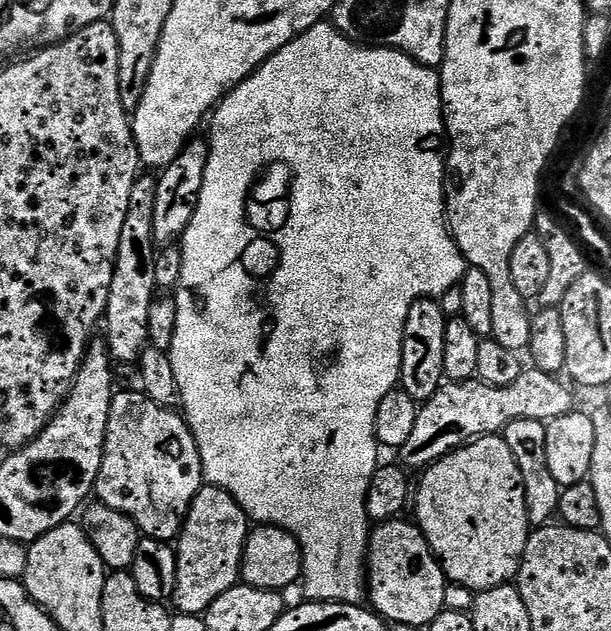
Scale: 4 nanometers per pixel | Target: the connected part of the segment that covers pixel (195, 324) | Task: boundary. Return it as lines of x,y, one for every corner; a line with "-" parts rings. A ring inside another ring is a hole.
321,22
321,23
318,23
318,24
315,24
315,25
314,25
314,26
310,26
310,30
306,30
306,31
305,31
305,32
303,32
303,33
302,33
302,34
301,34
301,35
300,35
300,36
299,36
299,37
298,37
298,38
294,38
294,39
293,39
293,40
292,40
292,41
290,41
290,43
289,43
289,44
287,44
287,45
286,45
286,46
282,46
282,50
278,50
278,51
277,51
277,52
276,52
276,53
275,53
275,54
274,54
274,55
272,55
272,57
271,57
271,58
270,58
270,59
268,59
268,61
266,61
266,63
265,63
265,64
261,64
261,65
260,65
260,67
259,67
259,68
257,68
257,69
256,69
256,71
254,71
254,72
251,72
251,73
250,73
250,74
249,74
249,75
248,75
248,77
246,77
246,79
244,79
244,81
242,81
242,82
241,82
241,84
238,84
238,85
236,85
236,87
235,87
235,88
233,88
233,89
232,89
232,91
231,91
231,92
229,92
229,93
228,93
228,95
227,95
227,96
225,96
225,97
224,97
224,99
223,99
223,100
221,100
221,101
220,101
220,103
219,103
219,104
217,104
217,105
216,105
216,107
215,107
215,109
214,109
214,111
213,111
213,112
212,112
212,113
211,113
211,116
210,116
210,124
211,124
211,120
212,120
212,136
211,136
211,135
209,135
209,136
208,136
208,137
207,137
207,142
208,142
208,161
207,161
207,162
206,162
206,178
205,178
205,179
204,179
204,181
203,181
203,182
202,182
202,194
201,194
201,195
200,195
200,197
199,197
199,198
198,198
198,206
197,206
197,207
196,207
196,209
195,209
195,210
194,210
194,218
190,218
190,226
189,226
189,227
188,227
188,228
187,228
187,230
185,230
185,232
184,232
184,234
183,234
183,237
182,237
182,245
183,245
183,244
184,244
184,253
182,253
182,254
181,254
181,256
180,256
180,285
178,285
178,286
177,286
177,288
176,288
176,292
175,292
175,291
174,291
174,299
175,299
175,301
176,301
176,305
177,305
177,306
178,306
178,326
174,326
174,338
173,338
173,339
172,339
172,347
171,347
171,349
170,349
170,351
169,351
169,352
168,352
168,357
169,357
169,358
170,358
170,362
171,362
171,363
172,363
172,365
173,365
173,366
174,366
174,382
178,382
178,390
179,390
179,391
180,391
180,402
179,402
179,407
180,407
180,408
181,408
181,409
182,409
182,415
183,415
183,417
184,417
184,419
185,419
185,420
187,420
187,422
188,422
188,429
189,429
189,430
191,430
191,431
192,431
192,437
193,437
193,438
194,438
194,442
195,442
195,443
196,443
196,445
197,445
197,446
198,446
198,454
199,454
199,455
200,455
200,457
201,457
201,458
202,458
202,470
203,470
203,471
204,471
204,478
205,478
205,481
207,481
207,483
208,483
208,484
209,484
209,485
211,485
211,487
214,487
214,488
221,488
221,489
222,489
222,490
226,490
226,491
227,491
227,492
229,492
229,493
230,493
230,495
232,495
232,497
234,497
234,499
236,499
236,501
237,501
237,502
238,502
238,506
239,506
239,507
240,507
240,509
241,509
241,510
242,510
242,511
243,511
243,512
245,512
245,514
246,514
246,515
247,515
247,516
248,516
248,518
249,518
249,521
252,521
252,522
255,522
255,523
256,523
256,524
257,524
257,525
260,525
260,526
271,526
271,527
273,527
273,528
285,528
285,530
286,530
286,531
288,531
288,532
289,532
289,534
291,534
291,535
292,535
292,536
293,536
293,538
294,538
294,539
296,539
296,540
297,540
297,542
299,542
299,544
300,544
300,549
301,549
301,550
302,550
302,558
303,558
303,559
304,559
304,571
303,571
303,573
302,573
302,585
303,585
303,584
304,584
304,592
305,592
305,594
306,594
306,595
308,595
308,596
305,596
305,597
307,597
307,599
308,599
308,600
309,600
309,601
312,601
312,602
343,602
343,603
346,603
346,604
360,604
360,603
361,603
361,601
363,601
363,600
364,600
364,599
365,599
365,596
366,596
366,557
367,557
367,554
368,554
368,538
369,538
369,535
370,535
370,521
369,521
369,518
368,518
368,507
367,507
367,506
366,506
366,498
367,498
367,497
368,497
368,487
369,487
369,486
370,486
370,482
371,482
371,481
372,481
372,476
373,476
373,475
374,475
374,473
376,473
376,469
377,469
377,467
378,467
378,461
379,461
379,460
380,460
380,459
381,459
381,457
380,457
380,458
379,458
379,456
380,456
380,455
382,455
382,452
381,452
381,449
380,449
380,448
379,448
379,447
378,447
378,445
377,445
377,442
376,442
376,431
375,431
375,430
374,430
374,418
375,418
375,417
376,417
376,415
377,415
377,414
378,414
378,405
379,405
379,404
381,404
381,403
382,403
382,398
386,398
386,394
390,394
390,390
391,390
391,389
392,389
392,388
394,388
394,387
397,387
397,385
399,385
399,382
400,382
400,367
401,367
401,366
402,366
402,342
403,342
403,341
404,341
404,327
405,327
405,326
406,326
406,314
410,314
410,306
414,306
414,302
415,302
415,301
416,301
416,300
426,300
426,299
429,299
429,298
444,298
444,295
446,295
446,294
447,294
447,292
448,292
448,291
450,291
450,290
451,290
451,288
452,288
452,291
453,291
453,289
455,289
455,288
456,288
456,287
457,287
457,285
459,285
459,283
460,283
460,279
461,279
461,278
462,278
462,277
463,277
463,276
464,276
464,273
465,273
465,271
466,271
466,261
465,261
465,258
464,258
464,255
463,255
463,254
461,254
461,252
460,252
460,251
459,251
459,250
458,250
458,246
457,246
457,245
456,245
456,243
455,243
455,242
454,242
454,238
453,238
453,237
452,237
452,232
451,232
451,231
450,231
450,230
449,230
449,229
448,229
448,213
447,213
447,211
446,211
446,209
445,209
445,206
444,206
444,178
445,178
445,175
446,175
446,133
445,133
445,131
444,131
444,103
443,103
443,102
442,102
442,98
441,98
441,97
440,97
440,73
439,73
439,71
437,71
437,69
434,69
434,68
428,68
428,67
426,67
426,66
425,66
425,65
424,65
424,64
419,64
419,62
417,62
417,60
415,60
415,59
414,59
414,58
410,58
410,57
409,57
409,56
408,56
408,55
407,55
407,54
406,54
406,53
404,53
404,52
399,52
399,51
398,51
398,50
394,50
394,49
393,49
393,48
377,48
377,47
375,47
375,46
369,46
369,45
366,45
366,44
357,44
357,43
356,43
356,41
354,41
354,40
349,40
349,39
348,39
348,37
346,37
346,36
344,36
344,35
343,35
343,34
341,34
341,32
339,32
339,31
338,31
338,30
337,30
337,29
336,29
336,26
335,26
335,24
333,24
333,23
331,23
331,22

